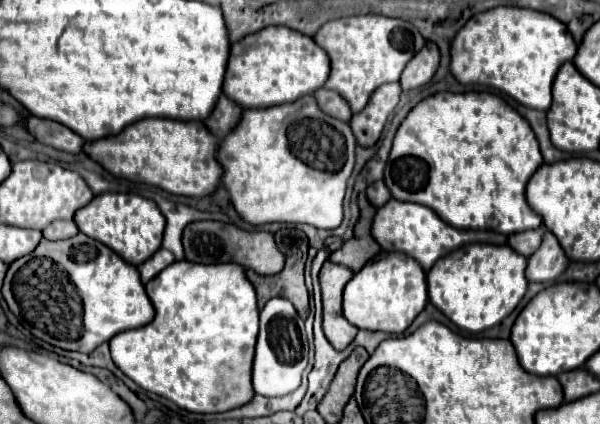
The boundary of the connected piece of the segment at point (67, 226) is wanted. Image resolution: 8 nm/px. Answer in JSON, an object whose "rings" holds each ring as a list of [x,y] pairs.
{"rings":[[[55,220],[53,224],[49,224],[45,230],[43,230],[43,236],[47,240],[63,240],[63,238],[71,238],[75,236],[79,230],[77,230],[77,224],[73,220]]]}

